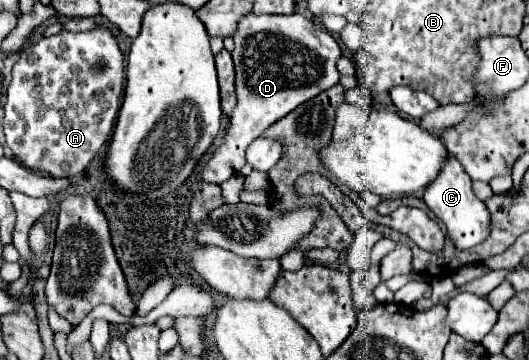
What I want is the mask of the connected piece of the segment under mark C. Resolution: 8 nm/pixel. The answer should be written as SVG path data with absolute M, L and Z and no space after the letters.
M448 153L446 161L442 161L438 177L424 189L424 201L434 211L434 215L446 225L446 231L458 249L470 249L488 237L490 213L486 205L478 197L474 197L472 179L454 155Z

